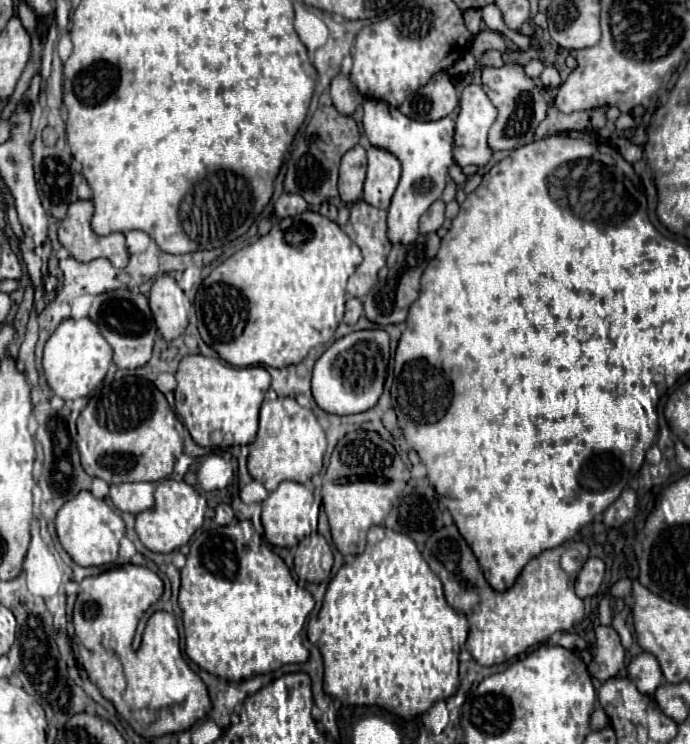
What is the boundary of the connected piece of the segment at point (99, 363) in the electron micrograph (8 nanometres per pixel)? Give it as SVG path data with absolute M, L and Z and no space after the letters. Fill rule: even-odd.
M89 318L63 320L45 344L43 368L51 392L65 402L87 396L107 374L113 350L107 340L97 332L97 326Z

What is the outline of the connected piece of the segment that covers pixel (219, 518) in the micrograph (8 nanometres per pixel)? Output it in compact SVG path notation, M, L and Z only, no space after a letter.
M219 504L217 508L215 508L215 522L217 524L229 524L233 520L233 510L231 510L231 506L229 504Z

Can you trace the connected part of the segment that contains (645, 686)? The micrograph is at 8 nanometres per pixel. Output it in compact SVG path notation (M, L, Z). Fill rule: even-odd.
M643 652L627 666L629 678L637 684L639 692L645 692L647 696L655 696L655 690L663 682L663 674L659 668L659 662L653 654Z

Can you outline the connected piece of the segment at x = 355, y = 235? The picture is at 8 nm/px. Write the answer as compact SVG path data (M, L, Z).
M357 200L351 208L349 208L349 220L347 226L343 228L347 232L347 236L361 248L363 252L363 264L359 266L359 270L349 278L351 284L347 284L347 294L353 298L363 300L363 296L369 292L369 288L375 284L377 280L377 272L385 266L387 254L391 250L391 242L387 238L387 212L369 206L363 200Z

